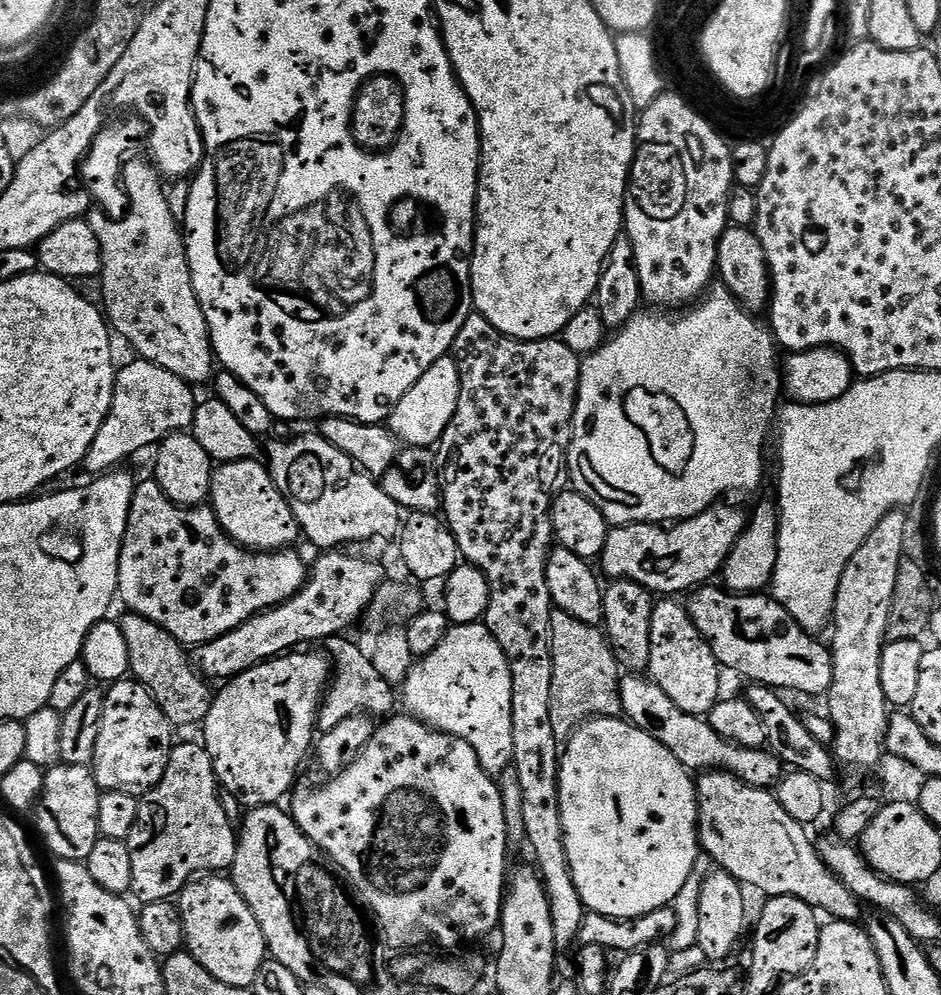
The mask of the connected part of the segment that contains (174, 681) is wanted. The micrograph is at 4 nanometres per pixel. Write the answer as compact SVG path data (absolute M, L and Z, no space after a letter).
M124 614L118 623L130 650L130 672L143 684L144 689L160 703L161 710L173 726L199 725L212 705L209 681L201 676L186 653L185 645L175 640L165 628L150 622L145 616Z

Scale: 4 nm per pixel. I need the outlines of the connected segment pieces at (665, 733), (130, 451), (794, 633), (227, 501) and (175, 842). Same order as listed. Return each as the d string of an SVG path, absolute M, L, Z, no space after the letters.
M628 674L621 679L620 711L623 719L634 726L638 726L638 730L646 730L646 734L650 734L650 738L662 742L662 746L666 746L666 750L670 750L670 754L674 754L674 758L678 758L678 762L682 762L682 766L686 766L690 770L700 768L699 770L728 772L750 786L769 790L775 789L782 779L782 765L780 759L774 753L764 748L743 748L726 738L722 738L708 725L705 717L691 716L682 710L678 710L678 706L674 706L674 702L670 702L666 690L662 690L662 686L658 686L651 678L645 678L640 674Z
M133 359L133 364L128 364L119 369L114 382L114 394L112 395L112 405L108 411L108 417L102 422L90 450L86 454L82 468L83 471L91 474L107 474L123 462L127 456L132 456L135 452L140 452L143 448L151 449L159 445L160 441L171 436L174 432L182 432L193 427L195 422L198 399L194 393L193 385L187 384L182 378L170 374L170 370L162 370L149 360Z
M705 587L695 593L692 601L687 601L686 611L692 625L702 634L710 646L721 669L737 672L745 676L745 681L764 684L767 688L785 690L793 688L796 692L805 692L808 696L823 697L832 685L832 653L827 643L819 644L813 633L805 632L794 622L794 618L777 600L768 594L737 595L723 587Z
M259 459L242 461L230 461L221 463L212 474L212 491L210 493L210 507L216 513L216 520L229 540L257 552L275 552L288 550L297 539L301 539L300 524L294 518L290 510L288 500L278 490L276 483L272 481L272 473Z
M199 743L173 747L166 774L139 797L140 806L162 806L162 812L158 812L158 838L146 838L150 844L142 846L138 844L138 830L130 830L126 841L134 866L130 870L134 874L131 895L137 896L141 905L172 900L179 897L193 878L231 869L238 832L228 821L220 796L222 792L208 751Z

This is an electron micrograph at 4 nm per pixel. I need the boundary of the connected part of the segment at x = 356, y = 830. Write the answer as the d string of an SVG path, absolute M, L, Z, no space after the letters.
M411 714L393 715L391 718L385 719L384 724L375 729L370 738L370 742L362 750L362 754L356 761L353 762L349 768L344 769L342 772L335 773L331 777L332 780L325 788L316 788L311 792L308 788L297 787L295 791L291 793L290 801L292 800L292 808L290 807L290 815L295 820L296 825L302 830L302 834L306 834L306 838L310 838L313 848L321 848L324 853L331 858L338 867L345 872L348 876L348 882L351 891L358 897L359 903L363 905L365 909L384 927L384 936L382 932L382 940L389 944L392 948L400 948L396 950L428 950L424 948L460 948L463 944L468 944L471 940L480 940L483 936L488 936L491 932L497 931L500 922L500 910L504 907L504 893L506 891L506 872L504 876L504 859L508 856L508 816L504 813L504 796L500 793L500 788L495 784L493 777L485 770L483 766L478 762L478 754L474 754L474 750L466 742L462 742L457 736L448 736L445 732L438 732L434 728L428 727L427 724L422 723Z

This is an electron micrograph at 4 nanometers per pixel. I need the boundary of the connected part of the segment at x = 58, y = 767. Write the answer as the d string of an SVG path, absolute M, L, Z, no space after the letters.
M55 764L44 773L44 795L42 808L52 815L56 828L60 832L48 832L44 840L53 852L53 857L61 860L87 861L90 850L100 839L98 826L98 802L101 794L100 783L96 780L91 767L86 764Z

